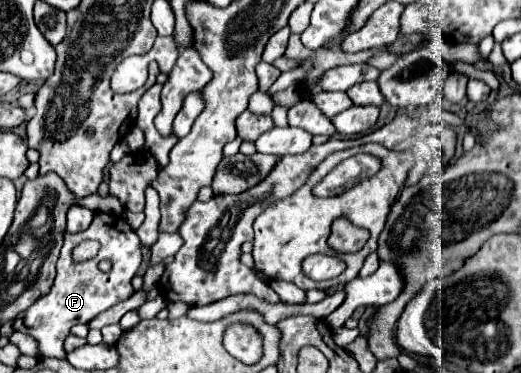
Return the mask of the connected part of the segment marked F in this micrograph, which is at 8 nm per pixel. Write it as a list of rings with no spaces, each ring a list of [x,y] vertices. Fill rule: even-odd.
[[[96,211],[92,225],[84,233],[76,233],[76,235],[64,233],[64,245],[60,249],[60,257],[56,263],[58,275],[56,275],[54,287],[50,289],[48,295],[44,295],[44,299],[36,301],[22,315],[22,331],[32,335],[40,343],[42,357],[66,357],[62,345],[72,325],[90,323],[96,315],[128,299],[134,293],[130,279],[134,277],[140,265],[140,259],[142,259],[140,247],[142,247],[140,239],[136,237],[136,233],[128,227],[128,223],[122,217],[116,217],[112,213],[102,213],[102,211]],[[84,239],[96,239],[100,243],[100,251],[94,259],[86,263],[74,263],[70,259],[70,249]],[[102,259],[112,261],[110,273],[100,273],[98,261]]]

